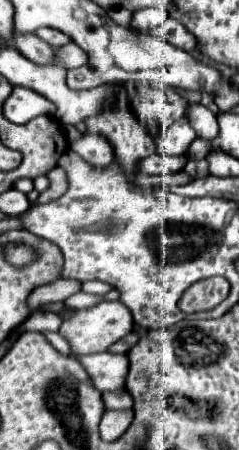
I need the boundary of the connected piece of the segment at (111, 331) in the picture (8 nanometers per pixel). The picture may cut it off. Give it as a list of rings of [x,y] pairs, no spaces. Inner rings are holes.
[[[103,300],[89,310],[73,312],[71,318],[61,324],[59,334],[69,340],[75,356],[83,356],[83,354],[93,354],[93,352],[105,352],[113,342],[121,340],[131,330],[133,330],[133,318],[131,318],[129,308],[125,304],[121,304],[119,300],[117,302]]]

